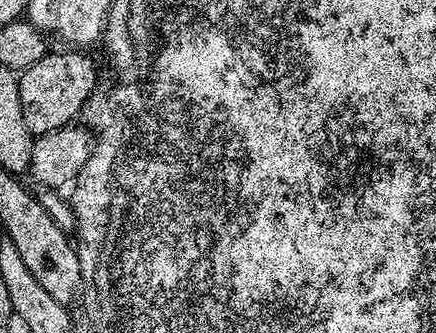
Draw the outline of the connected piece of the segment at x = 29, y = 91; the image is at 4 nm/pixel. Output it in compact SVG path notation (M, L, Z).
M82 50L49 52L19 75L19 97L23 100L23 118L34 137L53 132L73 123L84 109L85 102L97 89L98 72L95 62Z

